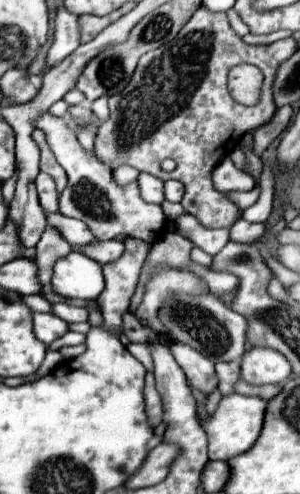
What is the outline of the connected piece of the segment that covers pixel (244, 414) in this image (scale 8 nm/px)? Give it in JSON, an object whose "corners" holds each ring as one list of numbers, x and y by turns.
{"corners":[[236,392,224,396,216,412,202,420,202,426,208,434,208,458,210,460,230,460,250,450,262,432,264,410,266,410,266,400,262,400,260,396,242,396]]}

